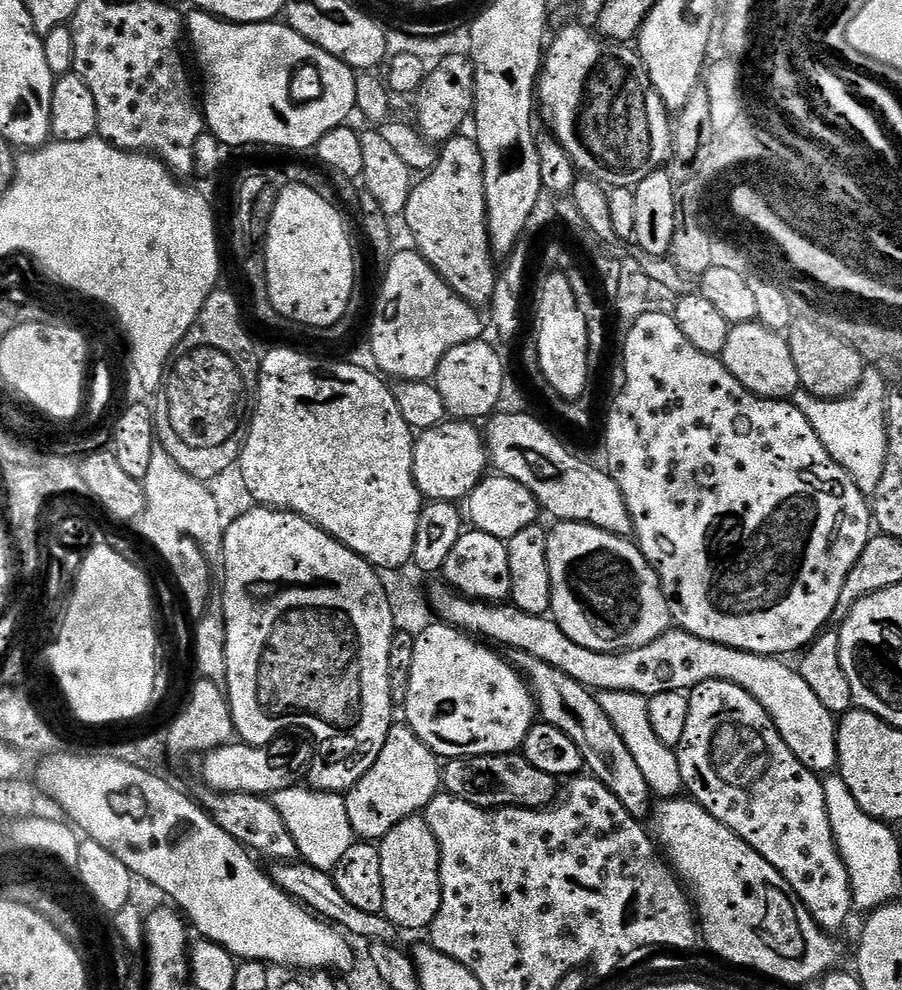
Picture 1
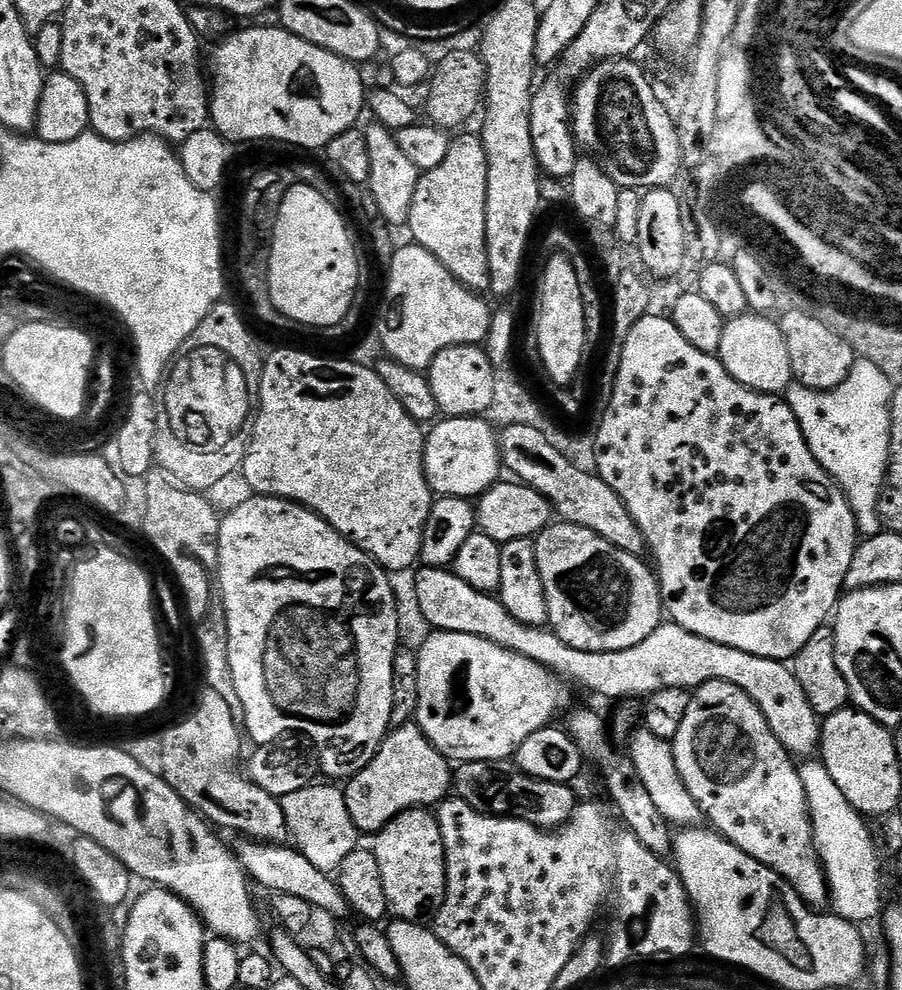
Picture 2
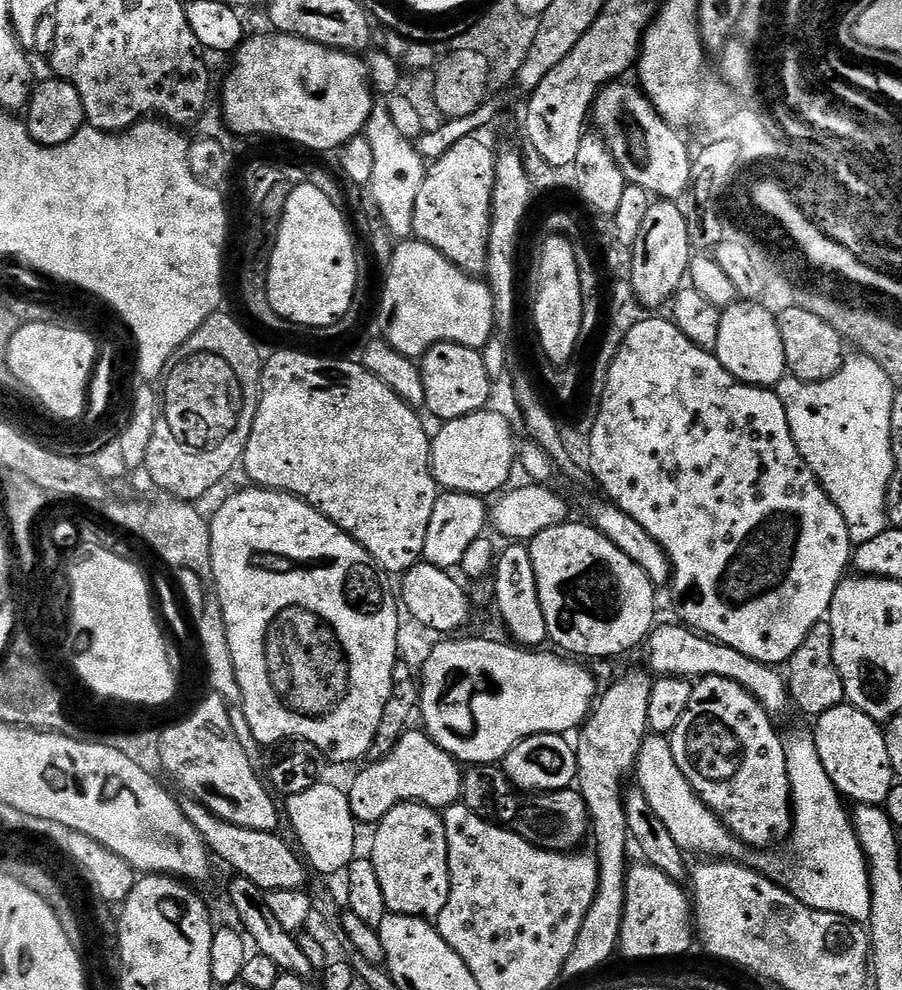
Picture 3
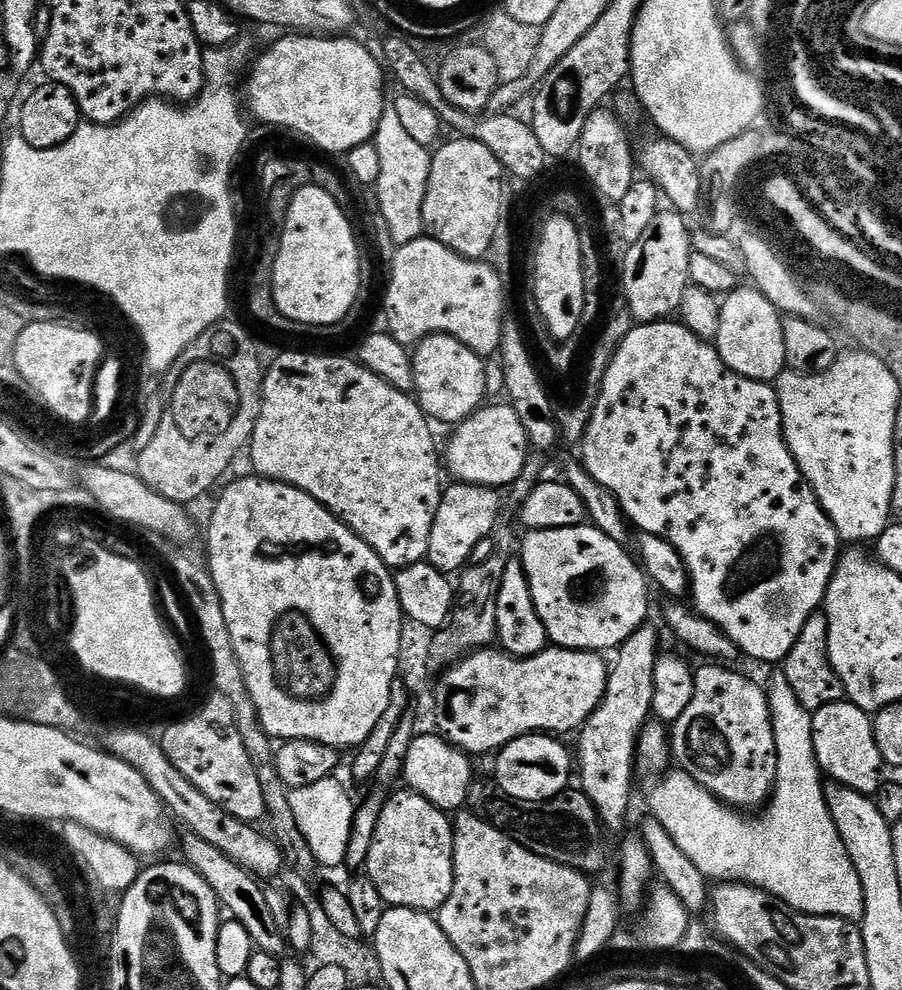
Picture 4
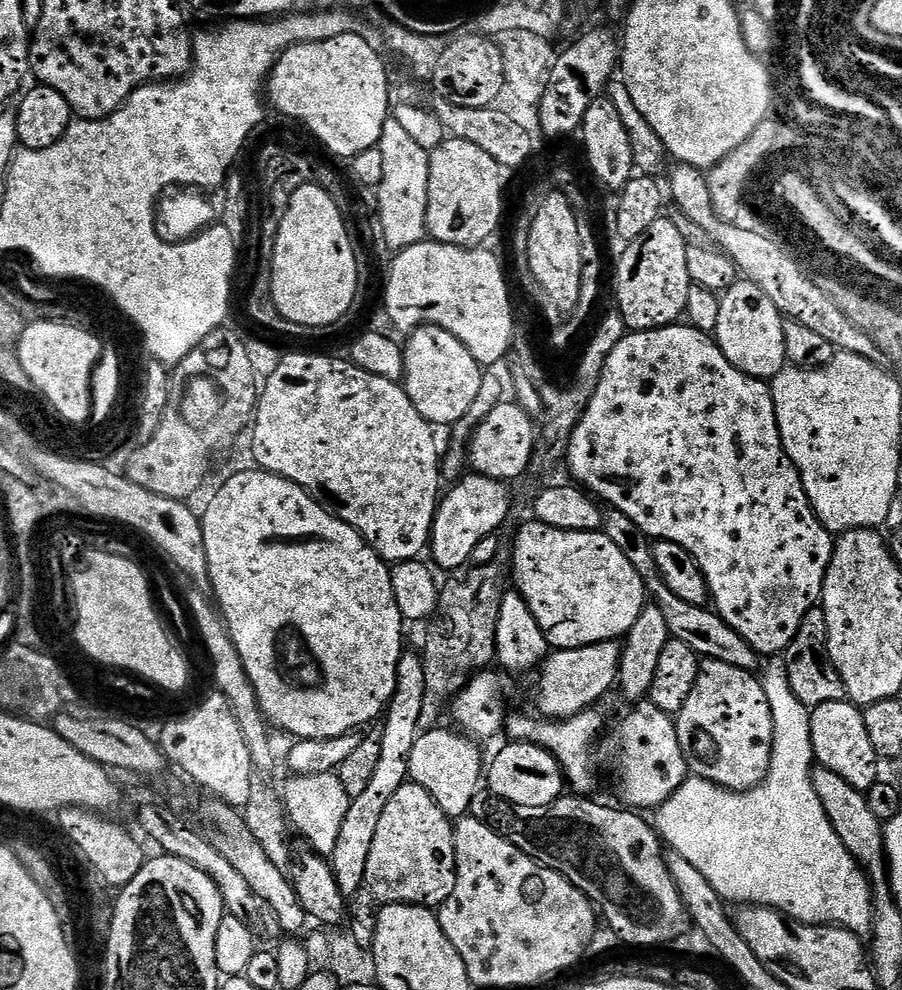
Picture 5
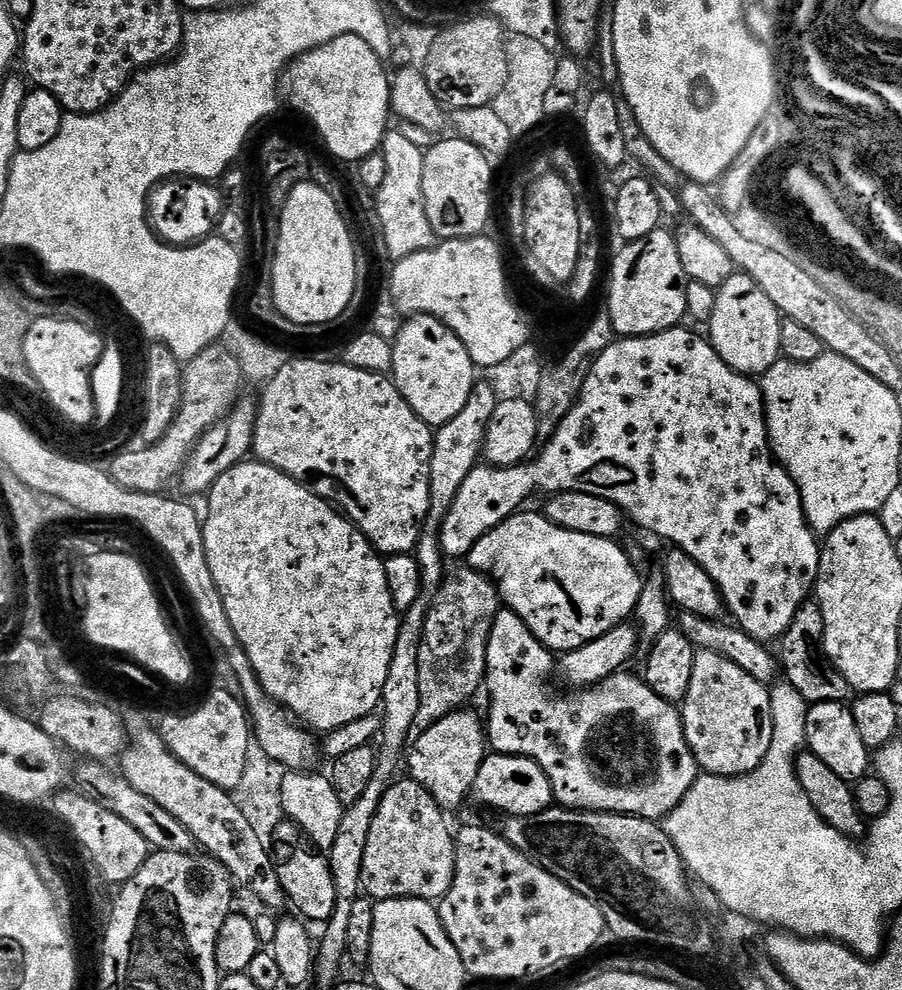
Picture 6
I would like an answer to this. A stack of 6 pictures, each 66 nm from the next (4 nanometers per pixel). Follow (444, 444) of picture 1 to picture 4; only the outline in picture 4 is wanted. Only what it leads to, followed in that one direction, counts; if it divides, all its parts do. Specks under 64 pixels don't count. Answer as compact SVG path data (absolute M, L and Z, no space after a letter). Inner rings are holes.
M492 402L487 406L477 408L473 416L467 416L461 424L455 425L451 429L452 437L448 440L448 445L442 448L442 464L452 475L453 481L461 484L473 484L475 488L491 488L493 490L507 489L520 474L522 468L526 465L530 455L530 445L527 438L527 432L518 414L512 408L511 403Z

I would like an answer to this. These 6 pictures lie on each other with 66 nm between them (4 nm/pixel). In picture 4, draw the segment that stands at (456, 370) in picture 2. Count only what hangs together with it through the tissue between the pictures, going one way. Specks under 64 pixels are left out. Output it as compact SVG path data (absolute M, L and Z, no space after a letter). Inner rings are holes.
M427 336L415 345L412 352L412 369L414 370L414 382L416 383L415 399L424 411L429 421L441 420L447 426L455 426L476 413L486 400L486 370L485 357L480 356L470 346L458 342L452 336Z

